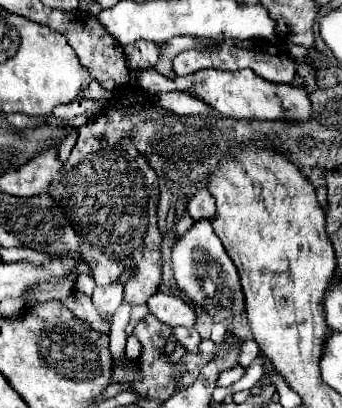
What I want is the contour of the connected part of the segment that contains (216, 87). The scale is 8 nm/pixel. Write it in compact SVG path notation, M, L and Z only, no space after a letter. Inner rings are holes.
M147 68L147 70L131 72L131 78L135 86L151 94L161 94L161 92L171 92L171 90L189 92L191 96L209 104L221 116L229 116L229 118L239 118L239 120L243 118L257 118L257 120L281 120L281 118L307 120L311 118L311 102L303 88L293 86L293 84L267 82L259 78L255 72L251 72L249 68L235 70L235 72L207 68L207 70L199 70L199 72L193 72L183 78L175 78L175 80L161 76L155 68Z

